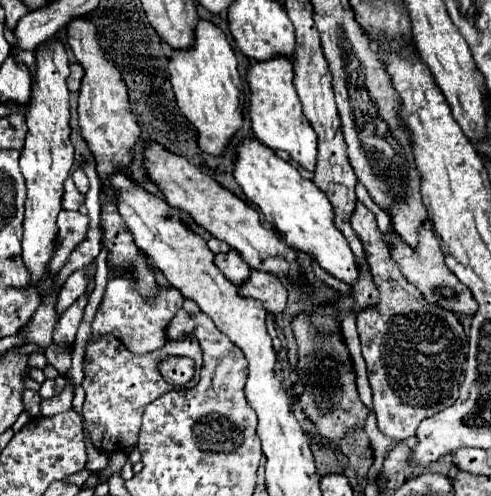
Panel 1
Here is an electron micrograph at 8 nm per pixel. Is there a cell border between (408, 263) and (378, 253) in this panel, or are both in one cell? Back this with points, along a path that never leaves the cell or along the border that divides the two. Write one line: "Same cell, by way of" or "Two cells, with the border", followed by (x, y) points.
Two cells, with the border (382, 233), (385, 243), (389, 248), (389, 253), (393, 261), (399, 266), (403, 277), (408, 282), (411, 282), (411, 285), (414, 285), (426, 299)

